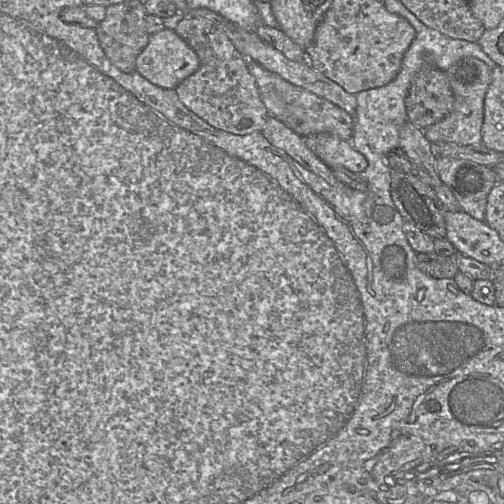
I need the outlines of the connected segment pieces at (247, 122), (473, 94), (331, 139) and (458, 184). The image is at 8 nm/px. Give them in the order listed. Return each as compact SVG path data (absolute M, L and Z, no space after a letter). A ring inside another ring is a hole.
M185 17L175 31L200 60L198 70L175 89L180 101L217 129L235 135L261 132L268 117L267 108L260 97L255 78L249 71L248 60L228 36L213 22L199 17Z
M464 57L445 71L454 96L451 112L442 120L424 130L431 143L455 143L461 146L482 143L481 129L484 119L484 98L491 82L491 68L475 57Z
M328 133L312 135L305 140L329 168L342 166L351 172L363 173L368 166L366 158L353 147L351 141Z
M436 156L436 170L441 182L452 191L461 211L485 221L488 194L498 182L494 169L467 160Z

